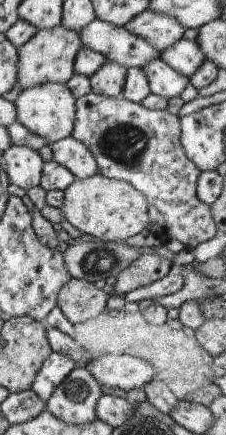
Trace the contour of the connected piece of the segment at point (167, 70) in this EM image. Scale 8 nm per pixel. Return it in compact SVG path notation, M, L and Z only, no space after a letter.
M153 59L142 68L147 77L150 91L170 100L173 97L181 97L182 92L190 83L190 79L181 75L163 62L163 59Z

